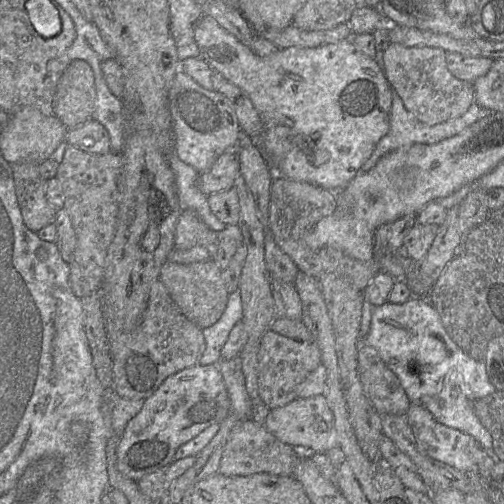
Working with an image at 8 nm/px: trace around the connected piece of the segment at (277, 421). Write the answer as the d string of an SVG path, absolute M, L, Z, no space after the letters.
M323 394L296 398L283 407L269 411L264 423L278 440L304 453L326 453L335 443L334 414Z

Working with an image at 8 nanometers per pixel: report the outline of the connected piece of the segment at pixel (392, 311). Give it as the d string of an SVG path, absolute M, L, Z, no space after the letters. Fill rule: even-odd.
M411 297L402 304L387 301L373 306L370 329L363 342L373 347L397 376L411 404L426 408L438 422L469 434L485 451L491 451L492 436L474 412L474 402L477 399L496 391L488 378L486 363L475 360L454 342L444 328L438 311L427 298Z

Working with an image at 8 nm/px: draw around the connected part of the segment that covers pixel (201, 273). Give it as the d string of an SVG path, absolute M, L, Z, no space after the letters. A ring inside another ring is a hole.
M212 259L192 264L167 261L161 267L159 280L181 313L203 330L215 324L227 306L230 292L225 285L223 271Z

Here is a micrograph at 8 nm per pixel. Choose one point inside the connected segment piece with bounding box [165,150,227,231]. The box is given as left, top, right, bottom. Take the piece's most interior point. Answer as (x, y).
(190, 197)

